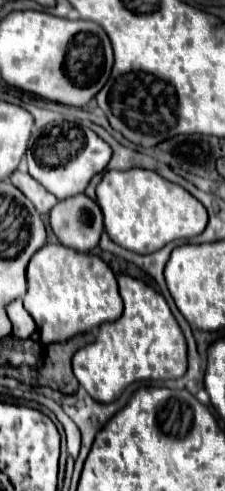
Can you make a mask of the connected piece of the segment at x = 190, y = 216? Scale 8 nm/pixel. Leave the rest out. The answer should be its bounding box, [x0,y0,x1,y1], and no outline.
[97,169,207,253]

